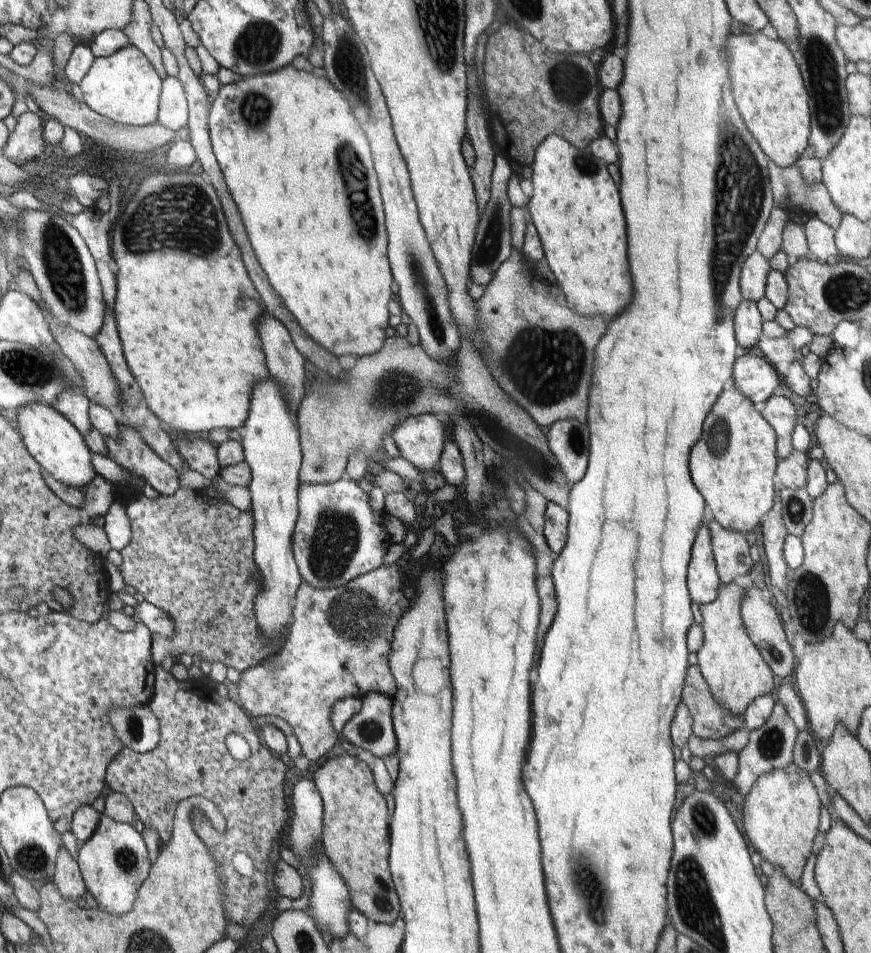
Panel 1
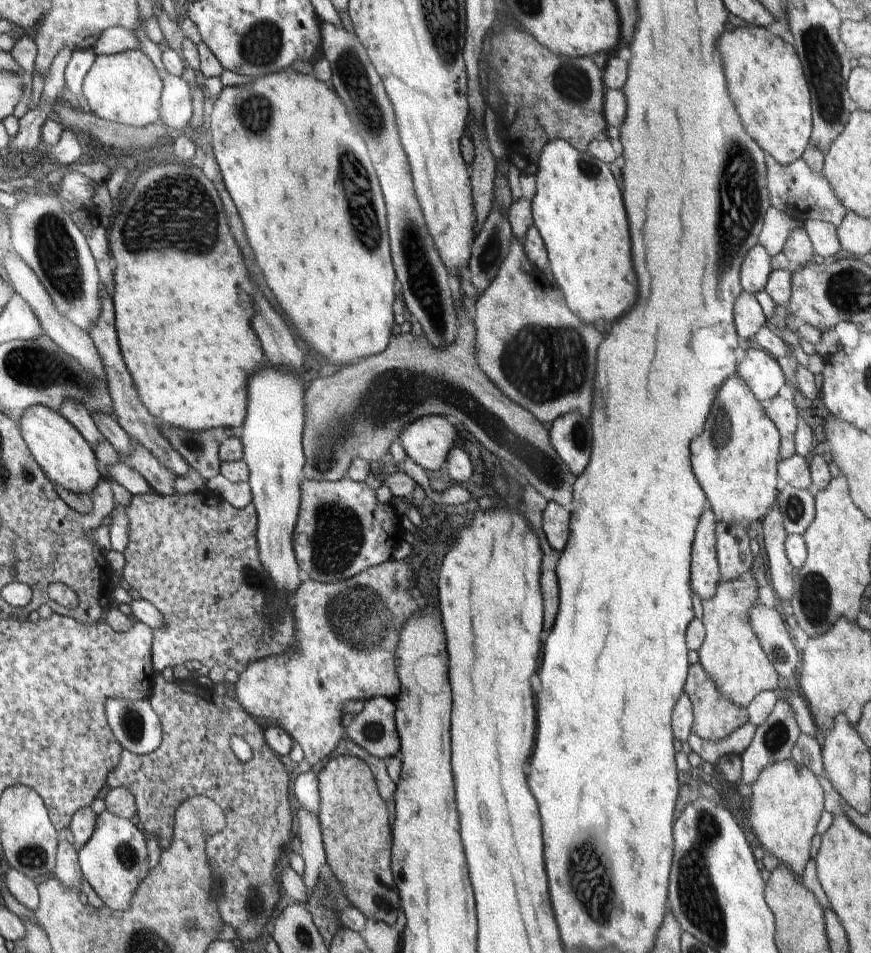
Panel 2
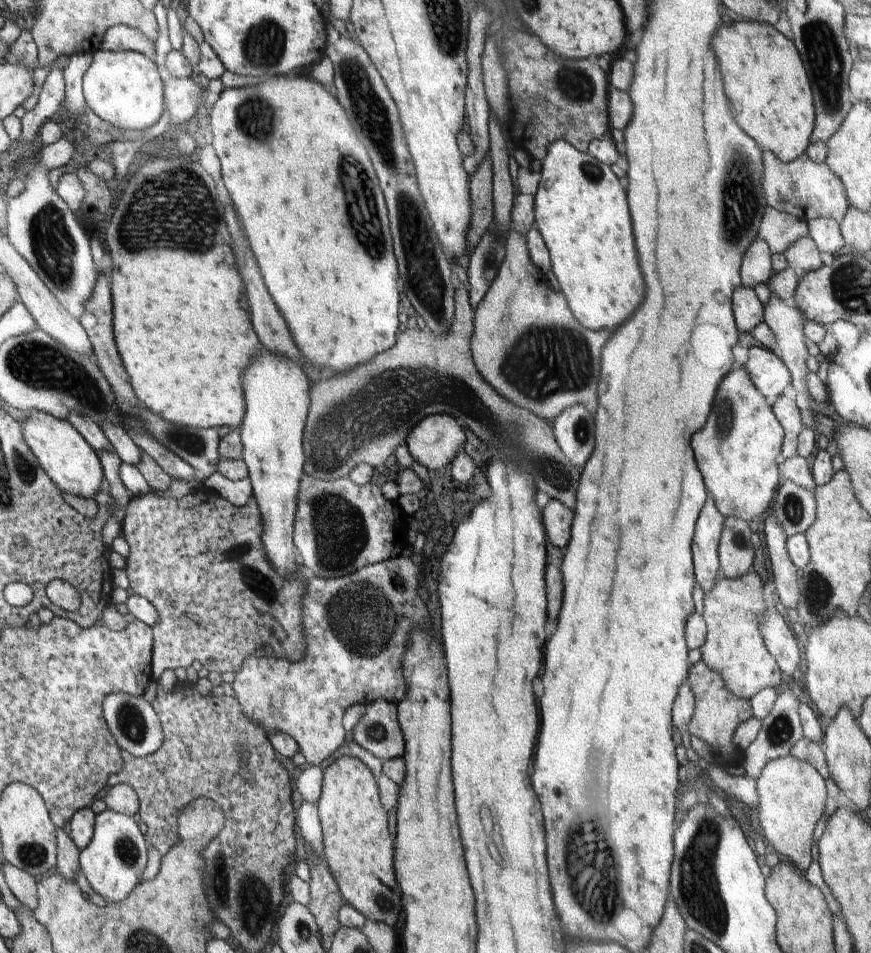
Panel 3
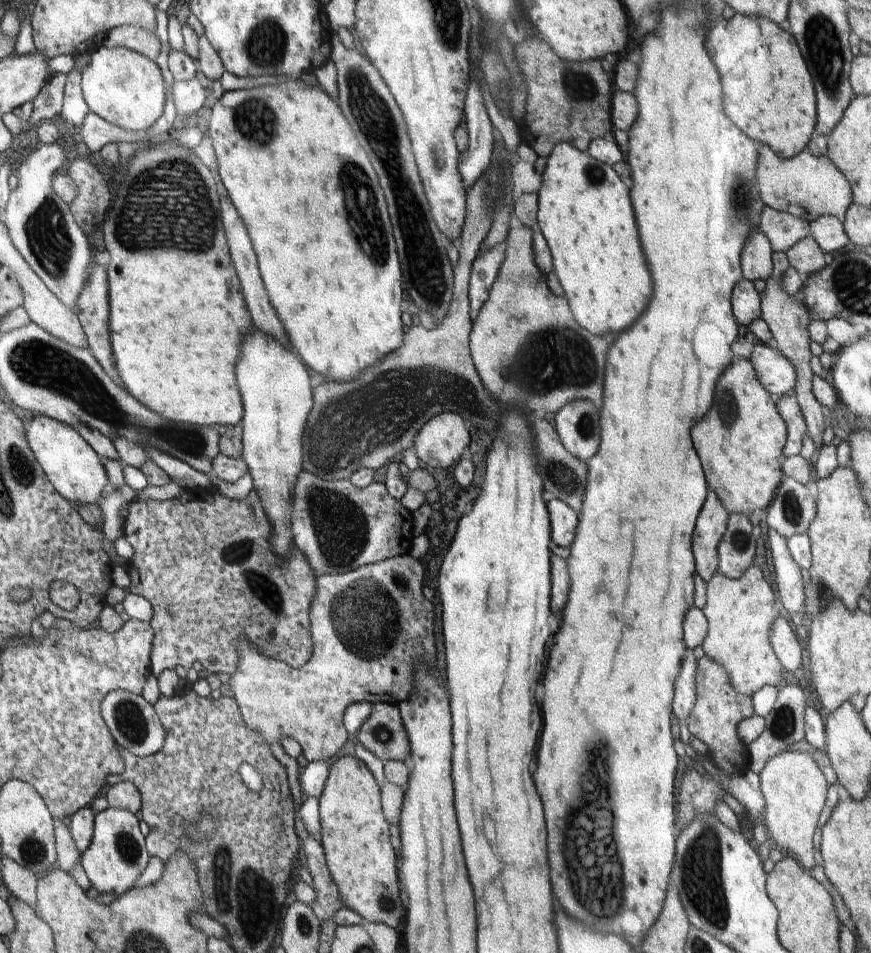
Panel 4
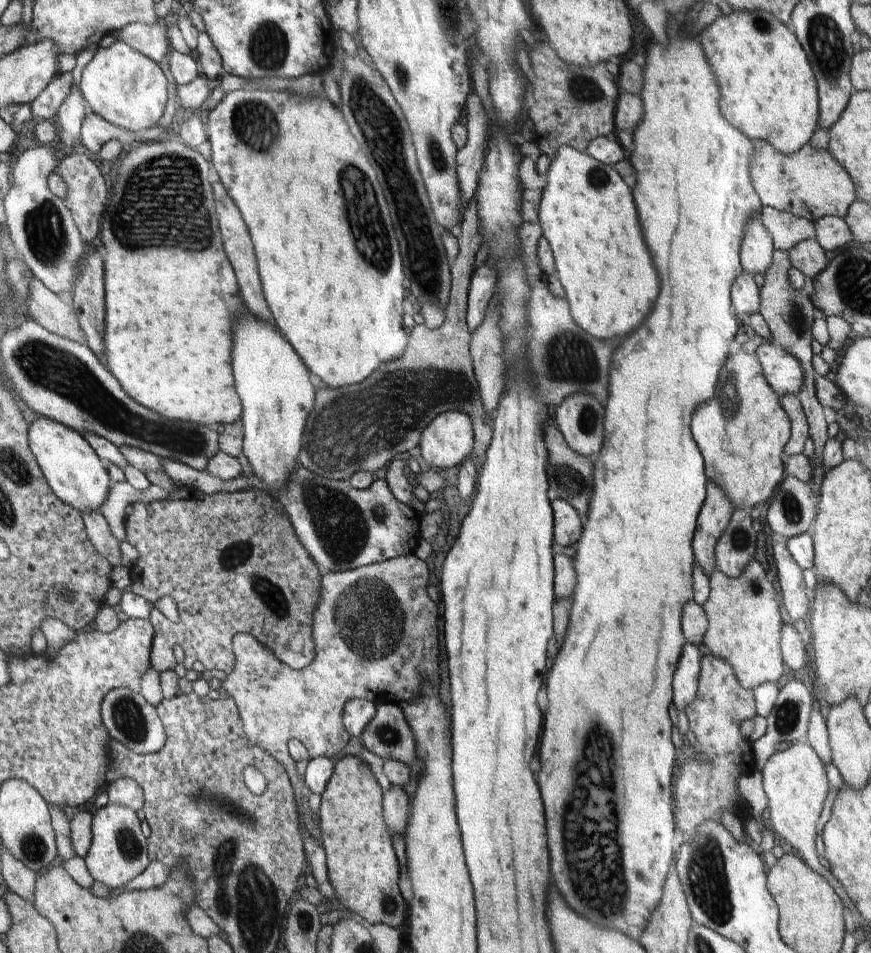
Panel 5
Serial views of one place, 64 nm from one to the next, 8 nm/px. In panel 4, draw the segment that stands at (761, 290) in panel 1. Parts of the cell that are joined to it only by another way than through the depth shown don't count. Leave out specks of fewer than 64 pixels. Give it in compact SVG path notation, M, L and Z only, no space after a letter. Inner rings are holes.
M755 230L749 240L743 246L741 252L741 278L749 280L751 284L755 280L767 280L767 276L773 272L773 262L771 262L771 246L767 238Z

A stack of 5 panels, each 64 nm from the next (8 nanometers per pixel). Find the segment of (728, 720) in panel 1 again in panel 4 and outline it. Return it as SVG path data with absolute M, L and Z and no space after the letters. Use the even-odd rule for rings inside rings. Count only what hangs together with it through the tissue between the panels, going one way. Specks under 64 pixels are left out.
M707 656L699 658L695 674L695 704L687 716L687 730L707 748L709 760L715 764L715 768L727 776L749 770L747 746L737 736L737 724L751 716L755 716L751 698L731 688L725 668Z

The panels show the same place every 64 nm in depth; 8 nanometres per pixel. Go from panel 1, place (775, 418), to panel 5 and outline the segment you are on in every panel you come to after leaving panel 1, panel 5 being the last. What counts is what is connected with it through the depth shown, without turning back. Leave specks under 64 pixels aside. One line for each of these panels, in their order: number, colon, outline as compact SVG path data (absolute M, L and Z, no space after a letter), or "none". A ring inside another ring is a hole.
2: M779 396L771 398L765 404L765 414L771 418L773 426L777 428L781 440L779 440L779 460L787 460L795 456L795 432L799 426L797 406L789 400L783 400Z
3: M779 396L777 400L771 402L771 412L783 428L781 460L795 458L797 456L797 436L803 430L803 422L801 422L801 414L797 410L797 404L785 396Z
4: M781 396L775 402L777 402L777 412L783 418L785 428L787 428L783 458L799 456L801 454L801 440L807 434L807 428L805 428L805 422L801 418L801 410L797 406L797 400L793 396Z
5: M781 396L781 404L783 404L785 416L789 418L789 428L791 428L791 436L787 444L783 446L783 454L785 458L789 458L803 452L803 446L809 438L809 428L807 428L807 420L797 396Z

